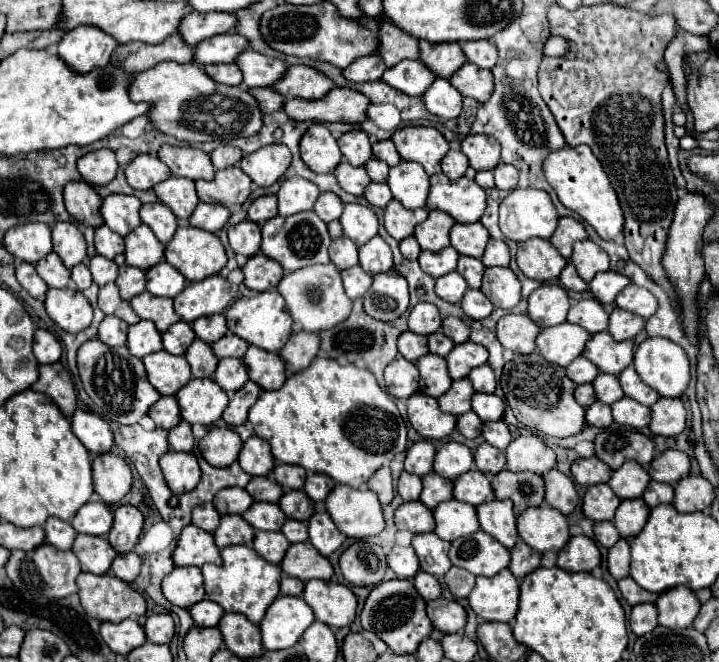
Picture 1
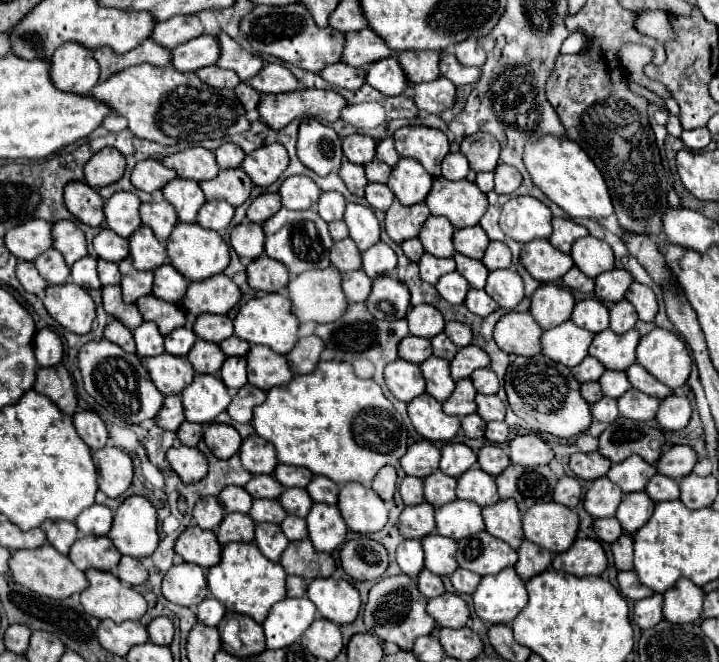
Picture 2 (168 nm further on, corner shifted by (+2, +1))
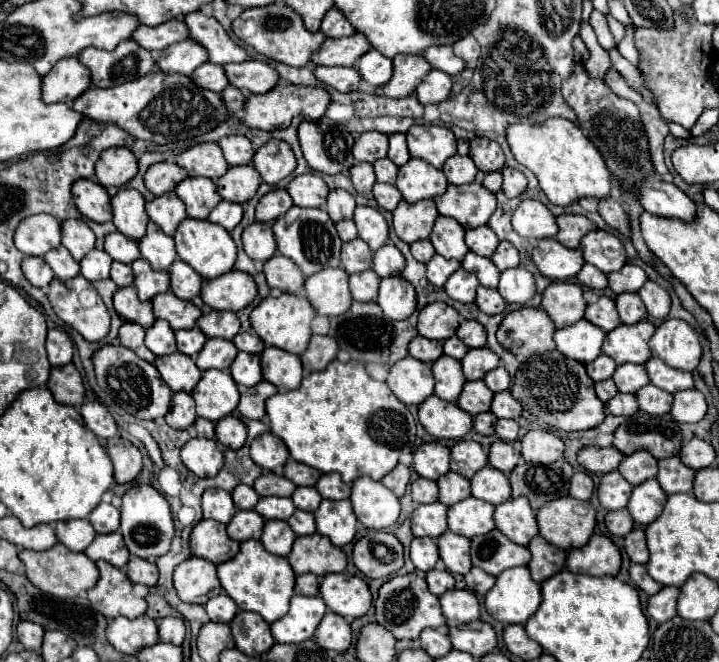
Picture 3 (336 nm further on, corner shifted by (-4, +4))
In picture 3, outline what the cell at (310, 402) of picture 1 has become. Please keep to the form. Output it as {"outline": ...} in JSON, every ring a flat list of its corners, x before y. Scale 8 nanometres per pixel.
{"outline":[[330,362,328,370,308,374,302,380,300,388,280,390,272,398,268,398,266,412,270,418,272,434,284,440,294,460,314,466,324,474,338,472,344,482,354,482,358,476,382,480,398,464,400,452,410,450,416,440,416,422,408,408,392,394,386,382,370,378,366,366,358,362]]}

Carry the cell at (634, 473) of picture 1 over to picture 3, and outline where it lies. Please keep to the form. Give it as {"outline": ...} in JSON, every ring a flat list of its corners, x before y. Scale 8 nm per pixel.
{"outline":[[640,450,636,454,630,454,622,460,620,464,620,474,632,484,632,486,638,486,642,484,644,480,648,478,654,478,656,472,658,472,658,460,646,452,646,450]]}

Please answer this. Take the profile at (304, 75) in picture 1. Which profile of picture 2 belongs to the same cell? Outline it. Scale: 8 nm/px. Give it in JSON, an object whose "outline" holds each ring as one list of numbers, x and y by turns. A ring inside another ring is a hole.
{"outline":[[268,63,260,75,256,75,250,85,260,93,292,93,296,87,300,87,300,81,292,75,290,69,286,69,280,63],[290,87,290,89,284,89]]}

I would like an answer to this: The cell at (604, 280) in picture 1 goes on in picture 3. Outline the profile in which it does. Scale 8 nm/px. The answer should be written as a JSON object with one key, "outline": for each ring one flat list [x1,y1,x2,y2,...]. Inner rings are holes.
{"outline":[[626,264,622,270,610,272,608,280,610,280,610,284,608,284,610,290,614,294,622,294,622,292,636,292,638,288,626,288,626,286,642,286,648,280,648,276,640,266],[616,286,622,286,622,288,616,288]]}

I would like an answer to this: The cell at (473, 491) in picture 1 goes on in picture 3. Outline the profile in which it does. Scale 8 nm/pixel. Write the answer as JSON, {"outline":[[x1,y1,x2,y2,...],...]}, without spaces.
{"outline":[[484,466,482,470,478,470,478,474,472,476,472,496,478,500,484,500,484,496,504,496,504,500,486,498,486,502,490,502,494,506,510,500,508,476,502,474,500,470,494,470,492,466]]}

